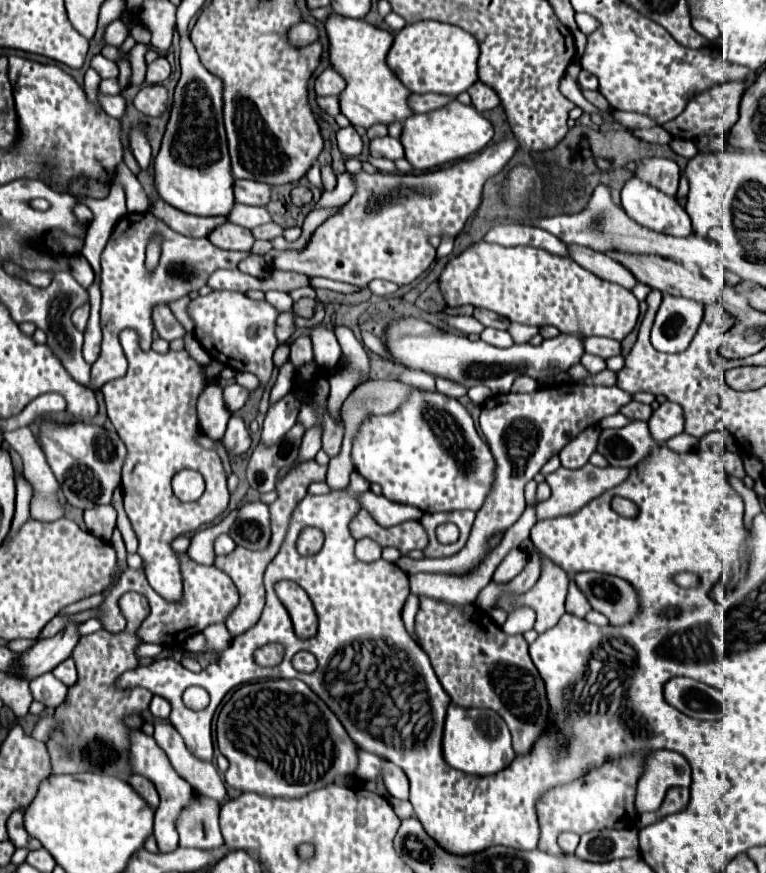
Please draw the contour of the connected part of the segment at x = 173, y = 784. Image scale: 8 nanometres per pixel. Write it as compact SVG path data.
M142 730L130 732L130 756L128 756L128 762L130 762L130 774L140 774L140 776L148 778L158 790L160 804L154 810L154 838L158 842L158 850L160 852L170 852L170 850L178 848L178 832L174 828L174 820L178 818L178 812L188 804L190 796L194 794L192 786L174 772L166 752L156 744L156 740L152 736L146 736Z

